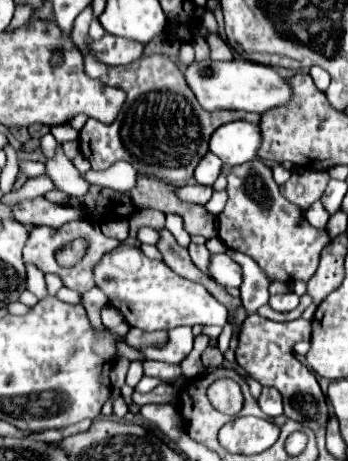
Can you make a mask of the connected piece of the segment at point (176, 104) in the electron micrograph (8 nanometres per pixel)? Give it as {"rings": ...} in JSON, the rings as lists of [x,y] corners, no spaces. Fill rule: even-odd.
{"rings":[[[90,53],[84,55],[86,73],[94,79],[100,79],[106,85],[122,87],[128,93],[124,109],[112,125],[98,123],[88,119],[80,129],[80,151],[84,151],[96,171],[108,169],[116,161],[128,161],[140,175],[158,177],[172,185],[186,185],[184,181],[192,179],[192,173],[198,161],[208,153],[208,139],[224,123],[230,121],[250,121],[260,123],[258,113],[246,111],[214,111],[206,113],[190,87],[184,81],[182,71],[166,55],[142,55],[130,65],[110,67]],[[94,145],[94,155],[92,155]]]}

